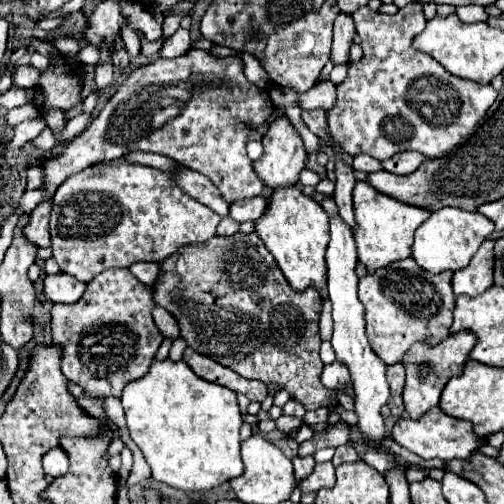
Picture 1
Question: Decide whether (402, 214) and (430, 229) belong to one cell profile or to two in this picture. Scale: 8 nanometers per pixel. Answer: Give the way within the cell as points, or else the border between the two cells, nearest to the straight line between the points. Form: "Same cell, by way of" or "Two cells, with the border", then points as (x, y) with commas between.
Two cells, with the border (412, 257), (415, 232), (431, 216), (431, 213)

